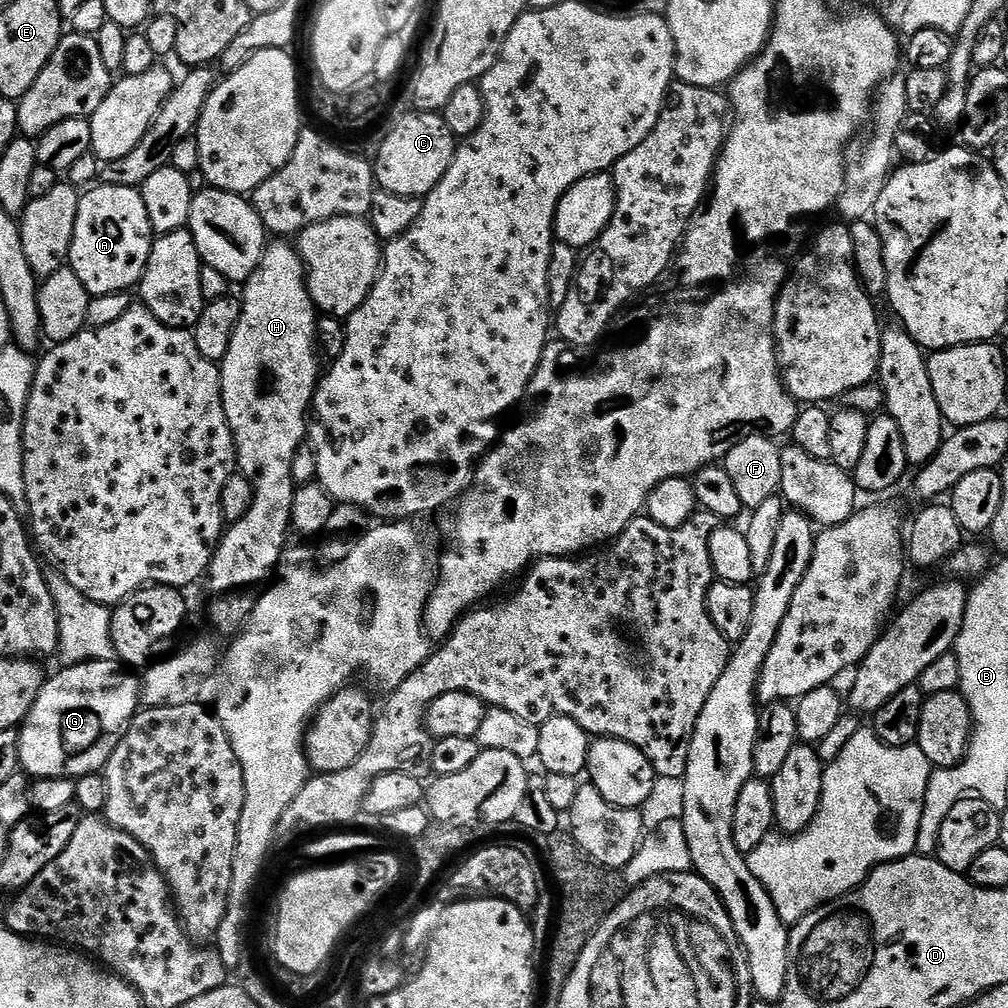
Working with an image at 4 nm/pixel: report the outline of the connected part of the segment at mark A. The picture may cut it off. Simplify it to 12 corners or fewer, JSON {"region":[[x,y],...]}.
{"region":[[140,189],[81,195],[68,264],[89,297],[128,292],[153,239]]}

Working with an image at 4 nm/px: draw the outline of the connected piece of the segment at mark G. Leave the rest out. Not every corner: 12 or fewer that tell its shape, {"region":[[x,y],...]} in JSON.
{"region":[[116,660],[61,669],[19,729],[32,778],[99,773],[141,707]]}

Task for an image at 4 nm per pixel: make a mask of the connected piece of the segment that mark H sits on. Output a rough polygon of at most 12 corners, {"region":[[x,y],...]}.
{"region":[[291,243],[243,281],[218,364],[250,510],[206,573],[244,627],[290,533],[318,381],[318,309]]}

